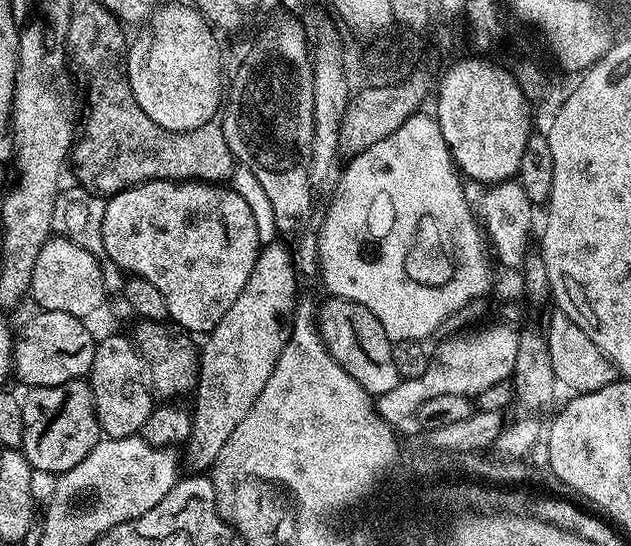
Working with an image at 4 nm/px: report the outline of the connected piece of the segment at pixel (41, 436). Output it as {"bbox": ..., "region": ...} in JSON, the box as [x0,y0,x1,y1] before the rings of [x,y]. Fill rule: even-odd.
{"bbox":[22,379,102,475],"region":[[[81,379],[78,381],[67,381],[61,385],[41,385],[39,387],[32,387],[27,390],[28,394],[23,394],[22,397],[22,423],[24,424],[24,443],[22,452],[27,461],[32,465],[33,470],[37,474],[52,473],[52,475],[59,475],[70,471],[78,463],[82,463],[84,459],[91,453],[91,449],[95,447],[102,440],[102,432],[99,425],[99,420],[96,418],[95,399],[92,397],[92,388],[87,380]]]}

